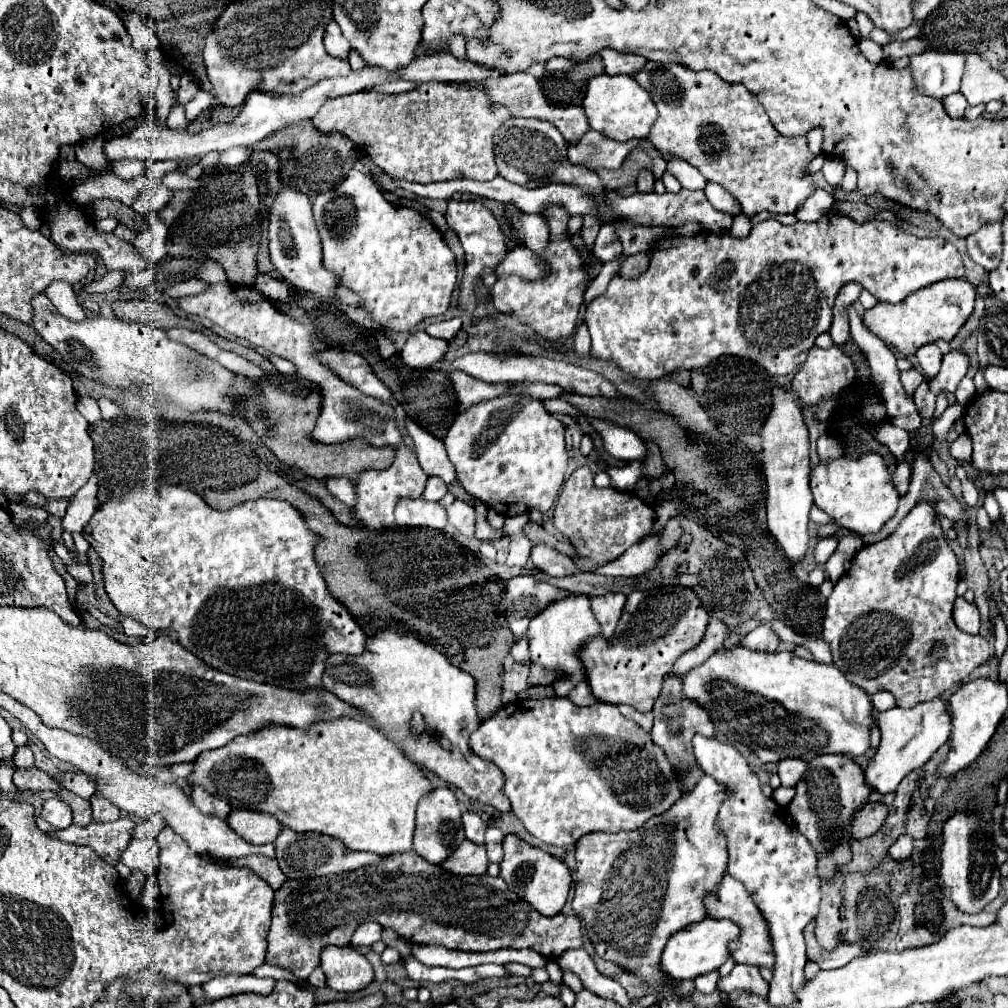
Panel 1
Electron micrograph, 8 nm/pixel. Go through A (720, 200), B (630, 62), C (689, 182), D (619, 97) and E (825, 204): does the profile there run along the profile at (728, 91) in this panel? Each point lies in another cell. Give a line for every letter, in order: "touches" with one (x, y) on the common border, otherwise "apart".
A: touches (728, 192)
B: touches (641, 68)
C: touches (691, 165)
D: touches (652, 102)
E: touches (804, 200)

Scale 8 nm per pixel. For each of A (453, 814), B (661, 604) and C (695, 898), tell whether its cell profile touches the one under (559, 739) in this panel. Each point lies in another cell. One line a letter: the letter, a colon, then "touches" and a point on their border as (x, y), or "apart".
A: apart
B: touches (608, 702)
C: touches (619, 830)

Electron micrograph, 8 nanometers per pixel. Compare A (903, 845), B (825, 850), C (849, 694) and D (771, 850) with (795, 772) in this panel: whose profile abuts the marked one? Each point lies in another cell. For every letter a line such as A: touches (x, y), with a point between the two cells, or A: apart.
A: apart
B: touches (803, 775)
C: touches (793, 758)
D: apart

